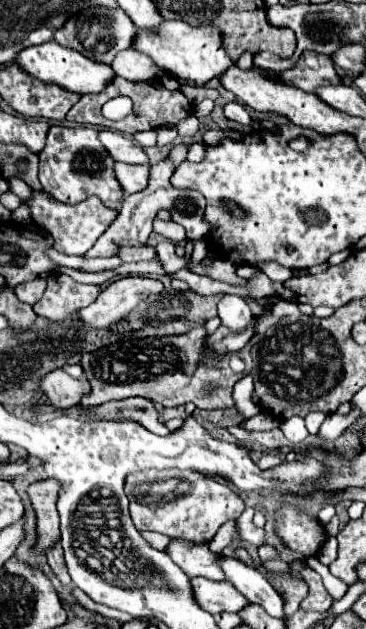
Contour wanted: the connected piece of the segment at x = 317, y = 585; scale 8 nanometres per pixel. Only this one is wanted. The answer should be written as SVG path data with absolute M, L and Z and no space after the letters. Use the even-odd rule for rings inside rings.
M298 561L290 563L290 567L292 567L294 571L300 571L302 577L304 577L304 581L308 583L308 595L306 595L306 599L300 603L300 607L306 609L306 611L326 611L326 609L332 605L332 597L330 597L330 593L324 589L320 575L318 575L314 569L310 569L310 567L302 567Z

